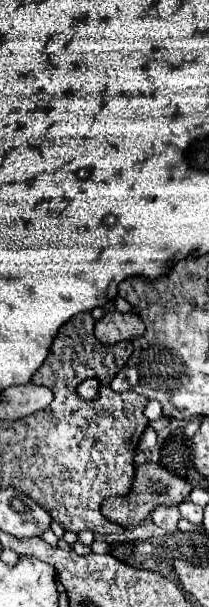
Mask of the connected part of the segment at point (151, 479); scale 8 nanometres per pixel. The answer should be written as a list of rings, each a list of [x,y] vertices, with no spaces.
[[[143,462],[137,466],[135,472],[135,480],[133,480],[133,488],[131,494],[127,496],[125,502],[121,502],[121,498],[107,498],[103,502],[103,516],[107,516],[107,520],[113,520],[117,524],[123,524],[125,528],[135,528],[139,526],[157,506],[179,506],[185,498],[189,498],[191,492],[191,484],[185,482],[179,476],[169,474],[163,466],[153,464],[153,462]]]

